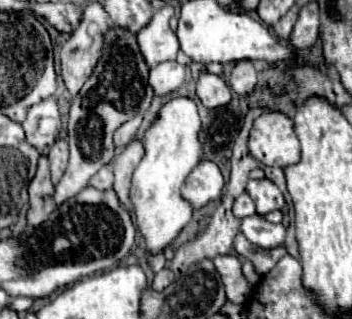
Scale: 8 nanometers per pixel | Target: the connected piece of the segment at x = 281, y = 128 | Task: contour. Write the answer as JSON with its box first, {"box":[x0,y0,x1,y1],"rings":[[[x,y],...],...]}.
{"box":[248,112,300,168],"rings":[[[264,112],[254,120],[248,140],[250,154],[264,166],[286,168],[300,160],[294,122],[280,112]]]}

